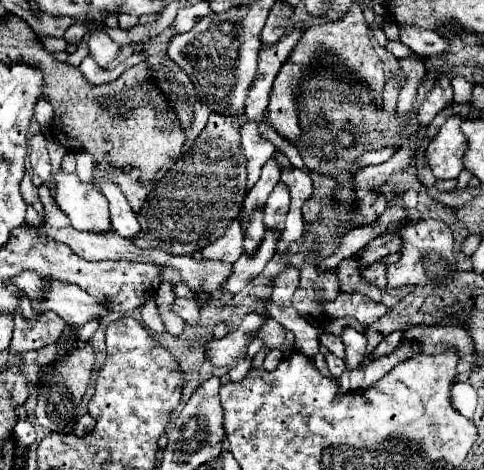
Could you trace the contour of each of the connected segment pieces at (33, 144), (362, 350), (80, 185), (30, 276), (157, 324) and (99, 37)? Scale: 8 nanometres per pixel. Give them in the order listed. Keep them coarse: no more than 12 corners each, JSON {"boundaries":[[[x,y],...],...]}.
{"boundaries":[[[30,138],[28,160],[44,182],[52,176],[46,138]],[[346,326],[340,338],[346,346],[348,370],[366,356],[366,336]],[[74,172],[54,174],[54,202],[76,230],[112,230],[108,202]],[[10,278],[34,310],[56,312],[66,324],[84,326],[108,314],[80,286],[38,278]],[[156,300],[142,304],[144,326],[156,334],[164,332]],[[100,30],[90,32],[88,46],[94,62],[108,70],[120,46]]]}

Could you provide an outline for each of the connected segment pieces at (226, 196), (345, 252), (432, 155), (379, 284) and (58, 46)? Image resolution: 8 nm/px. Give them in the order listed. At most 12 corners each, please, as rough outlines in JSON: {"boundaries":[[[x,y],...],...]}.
{"boundaries":[[[210,114],[138,212],[140,248],[192,254],[240,212],[234,118]],[[382,222],[354,228],[338,250],[322,260],[326,270],[336,270],[342,258],[356,256],[374,236]],[[450,116],[426,148],[436,178],[464,170],[464,116]],[[374,262],[366,268],[366,282],[386,290],[386,264]],[[42,36],[42,44],[48,52],[64,52],[66,42]]]}

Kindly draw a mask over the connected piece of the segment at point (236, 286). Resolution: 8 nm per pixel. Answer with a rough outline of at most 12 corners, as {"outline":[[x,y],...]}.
{"outline":[[266,230],[254,254],[242,254],[232,264],[226,288],[240,292],[262,274],[274,256],[280,234]]}

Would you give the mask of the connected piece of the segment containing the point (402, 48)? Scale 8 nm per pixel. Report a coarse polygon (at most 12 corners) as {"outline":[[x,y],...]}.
{"outline":[[389,41],[386,48],[397,58],[414,56],[408,46]]}

